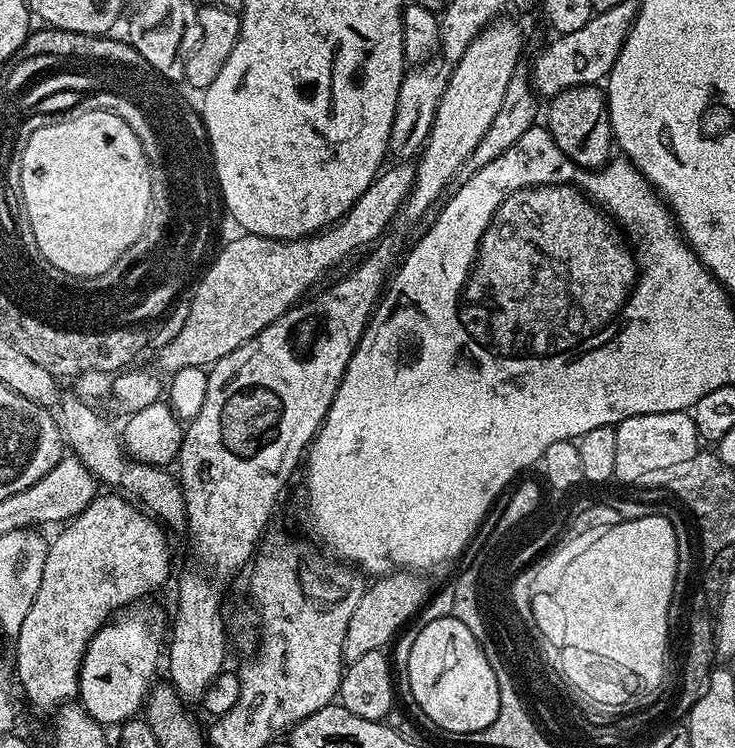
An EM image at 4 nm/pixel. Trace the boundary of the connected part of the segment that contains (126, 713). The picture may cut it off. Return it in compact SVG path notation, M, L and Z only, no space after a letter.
M140 606L125 607L103 624L82 658L78 703L102 726L119 726L145 707L146 697L157 679L156 667L162 664L165 625L164 628L160 625L159 618L150 609L136 607Z

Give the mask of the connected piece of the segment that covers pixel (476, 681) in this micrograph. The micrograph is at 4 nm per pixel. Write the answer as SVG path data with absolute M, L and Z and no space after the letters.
M452 615L430 622L418 634L409 656L409 684L412 692L411 703L417 704L421 714L430 723L437 724L440 732L480 731L490 726L498 715L498 680L490 668L482 646L475 640L474 634Z

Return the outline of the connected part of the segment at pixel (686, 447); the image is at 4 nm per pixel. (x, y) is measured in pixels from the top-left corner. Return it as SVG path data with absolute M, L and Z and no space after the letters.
M663 412L662 414L638 414L615 425L616 448L614 477L624 486L632 486L632 476L652 472L652 468L665 468L676 460L689 461L701 451L702 441L688 412Z

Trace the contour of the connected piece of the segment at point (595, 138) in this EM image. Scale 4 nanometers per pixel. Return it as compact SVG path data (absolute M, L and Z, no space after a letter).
M579 84L551 97L546 127L564 156L569 156L580 168L599 170L609 163L608 151L613 151L612 127L608 121L608 101L595 84Z

